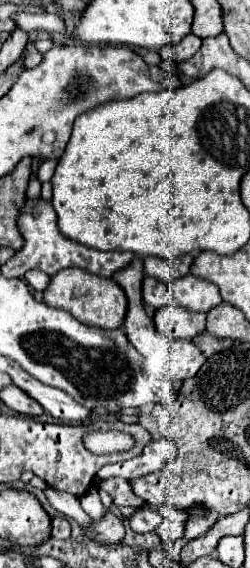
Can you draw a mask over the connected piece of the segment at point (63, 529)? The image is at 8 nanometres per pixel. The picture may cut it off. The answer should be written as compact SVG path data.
M63 516L53 518L53 522L51 522L51 536L57 538L57 540L67 540L71 536L71 526L69 526L69 522Z

